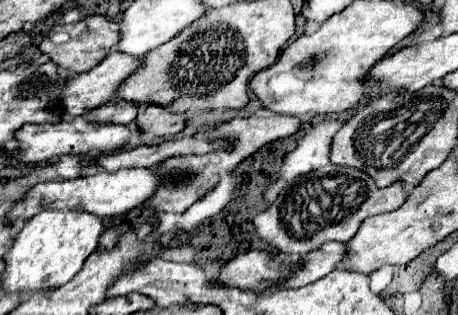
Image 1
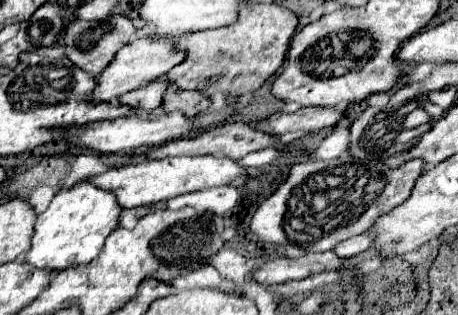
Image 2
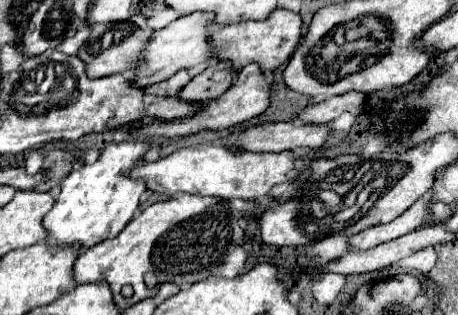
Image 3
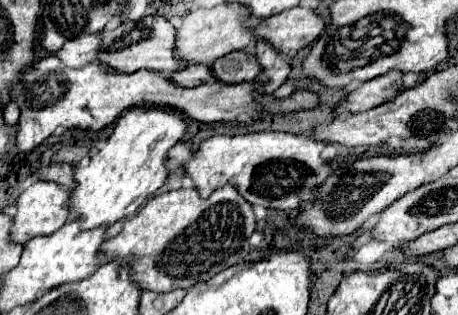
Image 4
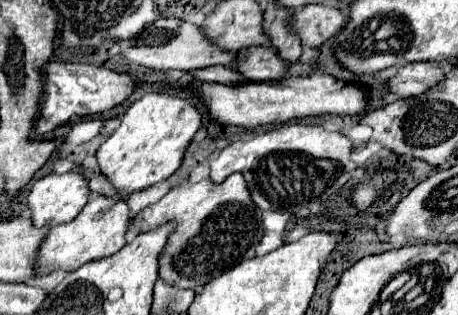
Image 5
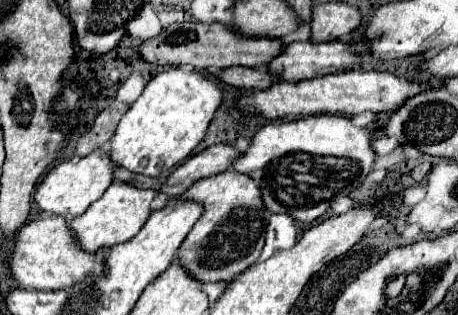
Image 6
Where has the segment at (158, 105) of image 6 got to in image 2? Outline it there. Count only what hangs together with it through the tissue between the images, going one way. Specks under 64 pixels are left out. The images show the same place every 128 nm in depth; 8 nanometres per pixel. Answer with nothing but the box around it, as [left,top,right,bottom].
[26,180,124,270]

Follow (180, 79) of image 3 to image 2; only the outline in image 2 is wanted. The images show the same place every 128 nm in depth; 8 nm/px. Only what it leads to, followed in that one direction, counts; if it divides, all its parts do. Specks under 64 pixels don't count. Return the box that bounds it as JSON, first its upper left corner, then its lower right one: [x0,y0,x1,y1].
[120,80,170,110]

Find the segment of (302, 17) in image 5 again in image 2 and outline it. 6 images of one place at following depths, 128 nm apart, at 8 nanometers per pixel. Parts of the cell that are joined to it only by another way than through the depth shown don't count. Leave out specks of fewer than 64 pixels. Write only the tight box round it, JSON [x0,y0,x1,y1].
[166,2,296,96]

